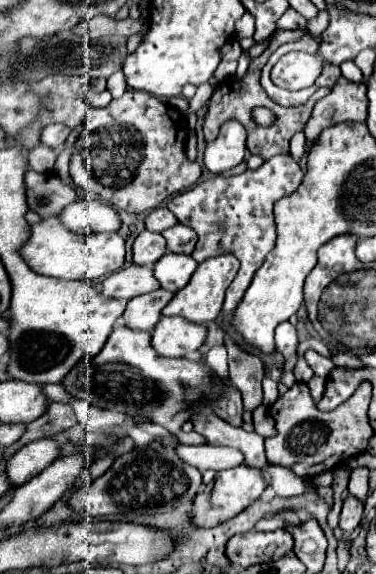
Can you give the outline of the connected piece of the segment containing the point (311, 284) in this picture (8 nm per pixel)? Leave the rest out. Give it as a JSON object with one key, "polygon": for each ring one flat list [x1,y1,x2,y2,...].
{"polygon":[[339,235,319,249,319,263,305,281,305,305,311,321,317,319,317,303,321,291,329,283,333,283,337,275,345,271,357,271,357,257,355,257,357,241,359,241,357,235]]}

